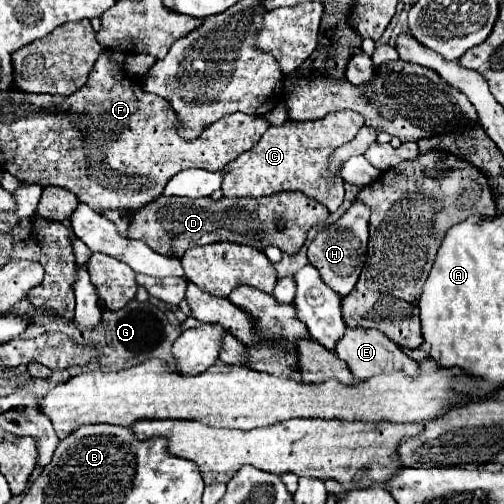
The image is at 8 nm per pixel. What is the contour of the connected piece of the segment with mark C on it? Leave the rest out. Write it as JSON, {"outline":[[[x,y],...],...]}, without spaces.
{"outline":[[[337,111],[329,113],[319,121],[285,121],[283,125],[275,127],[271,125],[265,135],[249,149],[245,151],[237,161],[231,163],[231,173],[223,179],[223,195],[225,197],[263,197],[273,195],[279,191],[301,191],[309,199],[319,201],[327,211],[337,211],[343,203],[343,181],[337,175],[335,183],[329,183],[327,173],[327,157],[333,149],[339,145],[351,141],[357,131],[363,127],[363,117],[353,111]]]}

